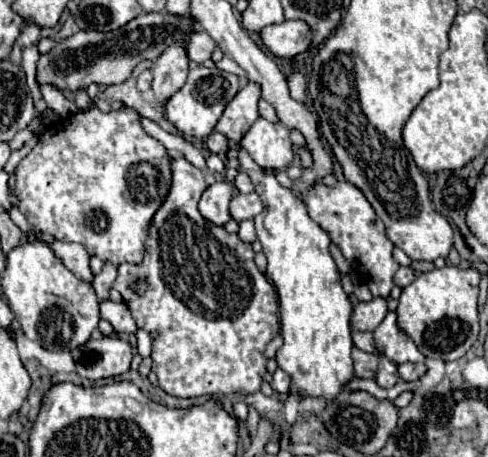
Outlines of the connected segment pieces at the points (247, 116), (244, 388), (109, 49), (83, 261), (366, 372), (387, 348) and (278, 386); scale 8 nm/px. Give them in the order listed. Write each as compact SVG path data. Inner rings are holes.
M249 82L245 88L241 88L237 96L227 104L215 130L225 134L231 142L239 142L239 138L243 138L249 126L259 118L257 114L259 96L261 96L259 84Z
M175 156L171 158L171 188L169 188L169 194L163 202L163 206L155 212L153 220L151 220L151 228L149 228L149 236L147 236L147 242L145 242L145 258L141 264L137 266L131 266L131 264L121 264L119 266L119 274L113 282L113 288L119 290L119 294L123 296L123 302L127 304L127 308L131 310L131 316L135 318L137 322L137 328L149 332L149 334L155 334L155 338L151 340L151 360L153 360L153 366L151 370L157 374L159 378L159 388L163 388L167 394L171 396L177 396L177 398L197 398L197 396L211 396L211 394L241 394L241 396L247 396L247 394L253 394L253 392L259 392L261 390L261 384L263 384L263 374L267 372L265 370L265 364L267 364L267 358L263 356L263 350L265 350L265 344L271 342L277 334L279 334L279 300L277 300L277 292L273 288L273 284L257 270L253 258L255 258L255 252L251 248L251 244L243 242L237 234L229 234L225 228L219 228L211 222L207 222L201 214L199 214L199 208L197 208L197 202L203 194L203 190L207 188L205 184L205 178L203 178L203 172L199 168L195 168L193 164L189 164L183 156ZM133 278L145 278L149 282L149 288L147 292L143 294L135 294L129 284Z
M141 12L127 26L105 34L97 30L77 32L61 40L51 52L39 58L37 82L53 84L59 90L71 90L71 92L77 92L79 88L91 84L105 84L105 86L119 84L131 76L133 68L139 62L155 60L159 54L163 54L167 46L185 42L193 32L195 32L195 18L191 14L175 16L169 12L159 12L159 14Z
M53 242L49 244L53 248L53 252L63 260L63 264L83 282L93 282L95 274L91 272L91 266L89 266L89 254L87 250L83 250L83 246L79 244L69 244L69 242Z
M353 348L353 364L355 364L355 376L357 378L375 378L375 370L377 370L377 356L375 354L367 354L359 348Z
M389 312L375 330L375 352L383 354L395 364L425 362L425 356L417 350L415 342L397 328L397 314Z
M277 368L277 372L273 374L273 382L271 382L273 390L279 392L279 394L287 394L289 392L289 386L291 386L291 376L287 372L283 372L281 368Z

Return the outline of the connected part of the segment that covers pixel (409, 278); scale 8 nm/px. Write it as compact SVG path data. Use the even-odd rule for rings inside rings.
M401 266L401 268L395 272L395 284L401 286L401 288L405 288L407 284L411 284L413 280L415 280L415 272L413 272L411 268Z

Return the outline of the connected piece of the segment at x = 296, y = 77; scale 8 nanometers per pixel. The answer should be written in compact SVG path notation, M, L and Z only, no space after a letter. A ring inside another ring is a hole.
M293 72L287 78L287 84L289 84L289 90L291 90L291 98L299 100L301 104L307 104L307 82L305 82L303 74L301 72Z

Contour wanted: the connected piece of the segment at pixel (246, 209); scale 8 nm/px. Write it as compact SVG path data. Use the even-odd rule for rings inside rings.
M257 192L251 194L237 194L231 200L231 218L241 222L247 218L255 218L263 210L263 202Z

